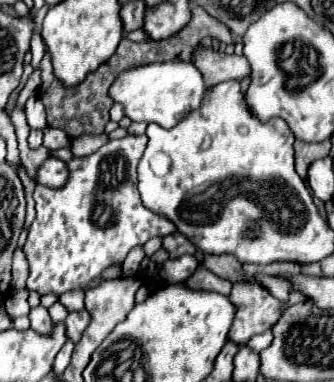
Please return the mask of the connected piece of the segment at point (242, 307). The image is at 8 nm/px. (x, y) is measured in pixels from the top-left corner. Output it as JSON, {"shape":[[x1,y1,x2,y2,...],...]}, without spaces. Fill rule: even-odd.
{"shape":[[259,283,233,285,229,301,235,305,235,319,229,329,229,341,235,345,247,345,253,335,269,329,279,319,283,305]]}

